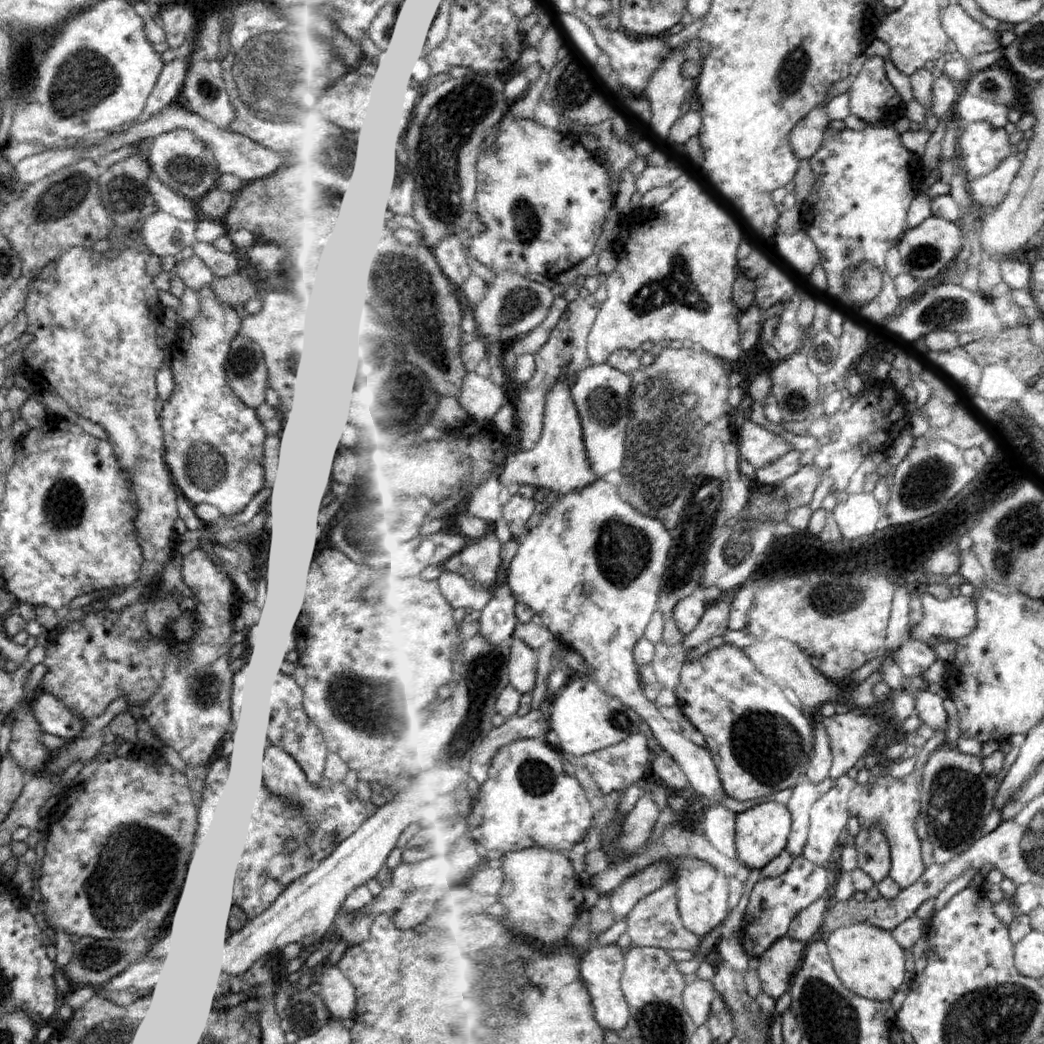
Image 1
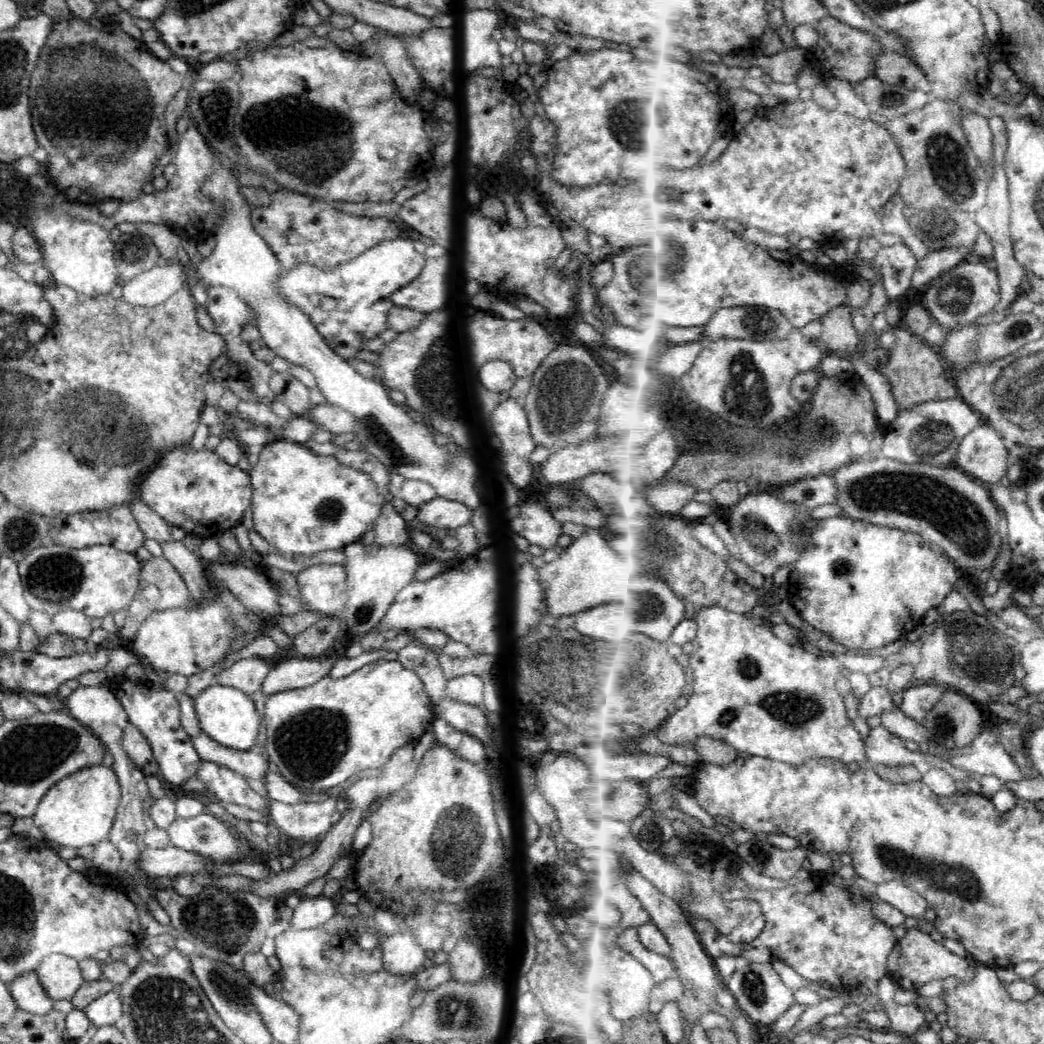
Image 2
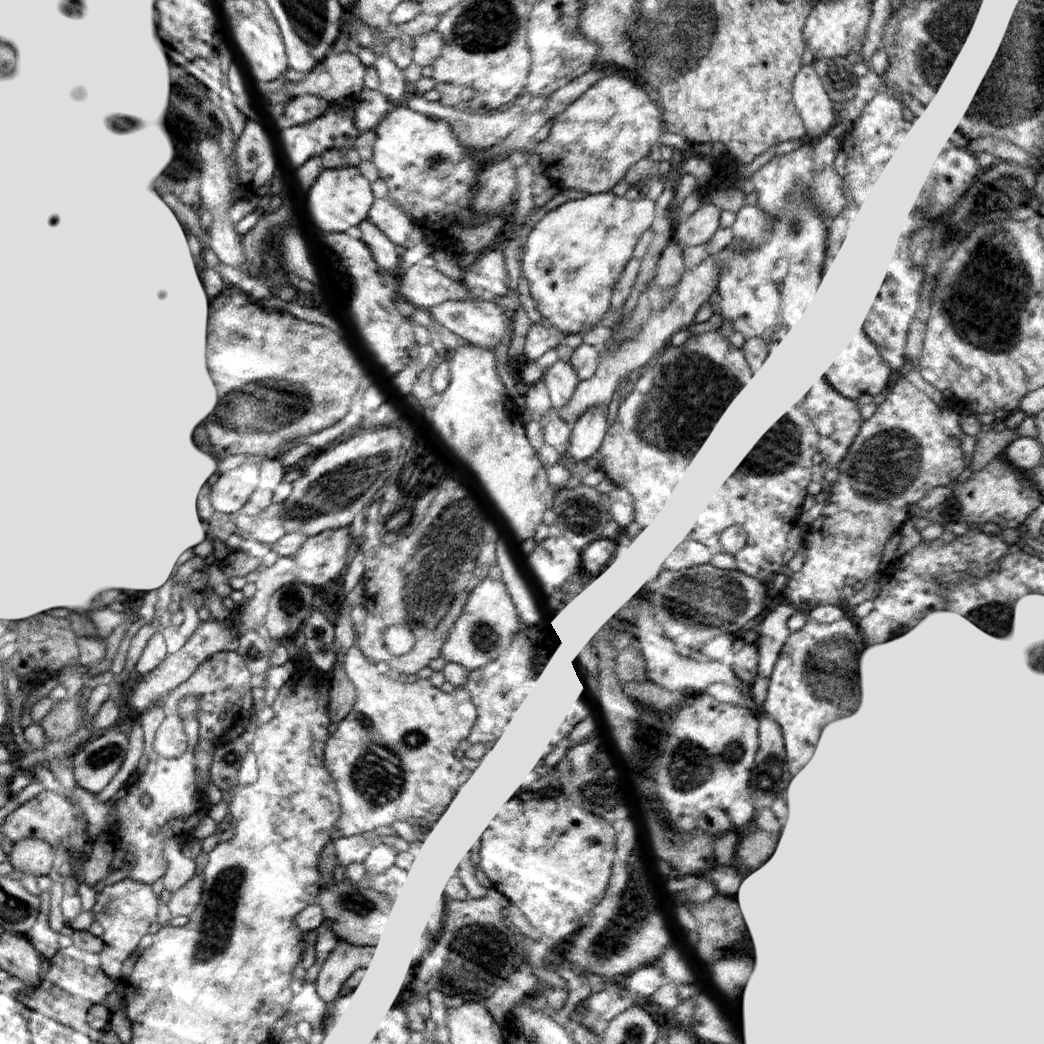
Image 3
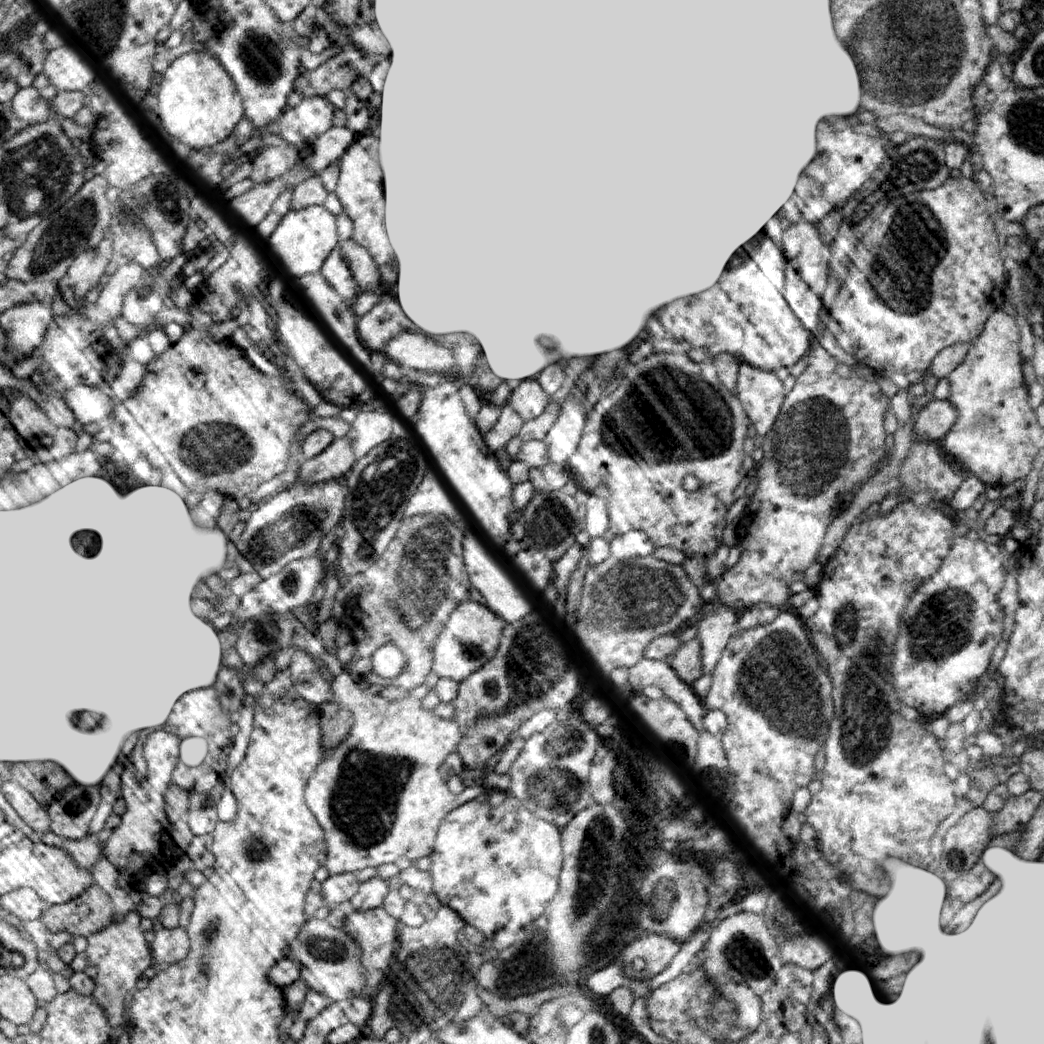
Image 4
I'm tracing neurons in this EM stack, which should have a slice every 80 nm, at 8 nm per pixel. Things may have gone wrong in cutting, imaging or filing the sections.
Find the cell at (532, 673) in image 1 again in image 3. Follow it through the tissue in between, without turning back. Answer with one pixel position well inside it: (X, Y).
(562, 381)

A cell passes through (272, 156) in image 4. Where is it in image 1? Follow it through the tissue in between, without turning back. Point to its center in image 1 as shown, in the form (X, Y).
(803, 925)

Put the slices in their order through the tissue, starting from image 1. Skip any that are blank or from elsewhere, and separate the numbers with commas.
1, 2, 3, 4

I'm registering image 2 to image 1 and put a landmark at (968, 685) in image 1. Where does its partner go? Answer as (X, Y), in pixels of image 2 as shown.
(333, 950)

